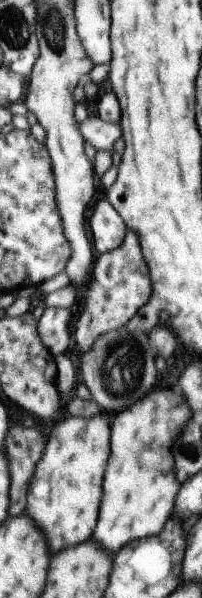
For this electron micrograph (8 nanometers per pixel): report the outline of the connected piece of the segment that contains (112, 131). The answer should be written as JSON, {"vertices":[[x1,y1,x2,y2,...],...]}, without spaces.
{"vertices":[[87,117,79,123,85,139,93,146,96,152,112,151,114,142,124,134,121,122,112,124,104,122,98,117]]}

